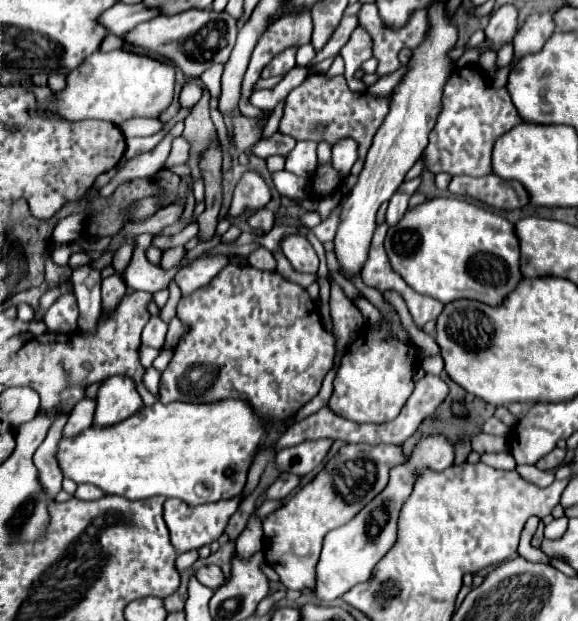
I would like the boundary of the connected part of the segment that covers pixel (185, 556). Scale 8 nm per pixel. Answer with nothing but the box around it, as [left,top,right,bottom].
[177,550,199,572]

